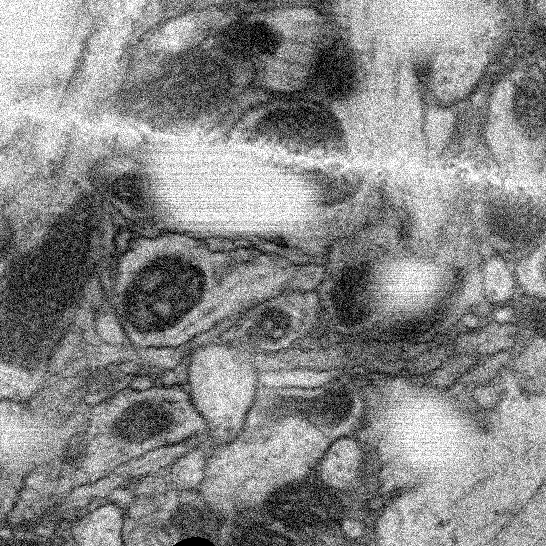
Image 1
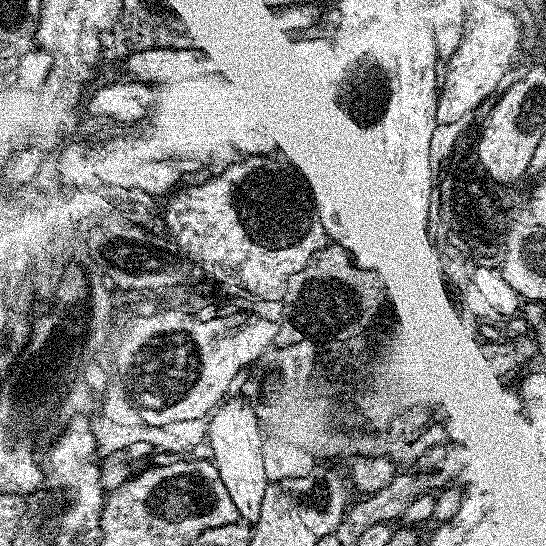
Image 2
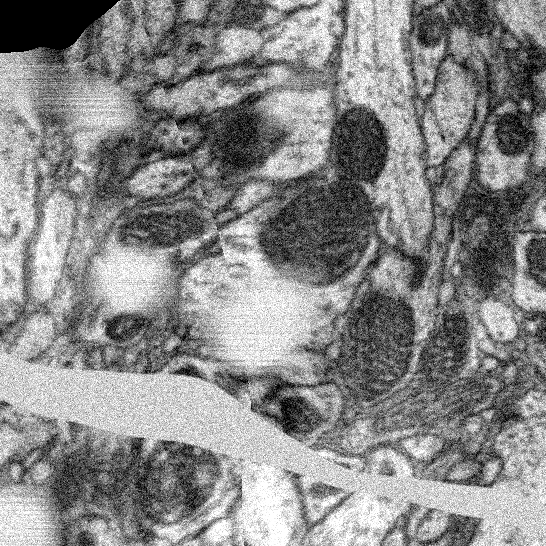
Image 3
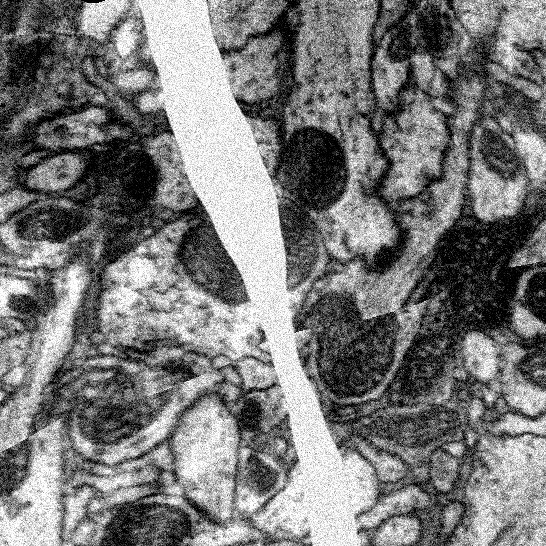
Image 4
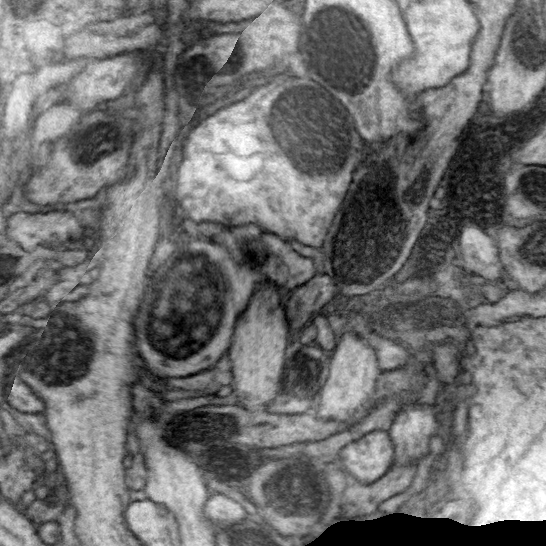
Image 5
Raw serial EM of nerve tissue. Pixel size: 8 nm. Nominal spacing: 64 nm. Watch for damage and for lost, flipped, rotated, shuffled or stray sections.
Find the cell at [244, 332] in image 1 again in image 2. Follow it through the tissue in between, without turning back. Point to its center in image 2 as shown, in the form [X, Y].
[270, 398]

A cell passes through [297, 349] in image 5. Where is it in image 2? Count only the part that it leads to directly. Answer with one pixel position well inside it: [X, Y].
[276, 457]

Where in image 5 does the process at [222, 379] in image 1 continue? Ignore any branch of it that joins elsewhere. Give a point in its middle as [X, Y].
[260, 340]

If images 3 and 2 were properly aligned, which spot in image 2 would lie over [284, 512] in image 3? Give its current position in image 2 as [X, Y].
[251, 462]

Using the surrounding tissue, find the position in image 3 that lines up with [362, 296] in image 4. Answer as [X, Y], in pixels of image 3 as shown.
[407, 270]

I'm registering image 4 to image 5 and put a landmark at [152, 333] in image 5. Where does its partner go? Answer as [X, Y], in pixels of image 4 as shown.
[84, 421]

